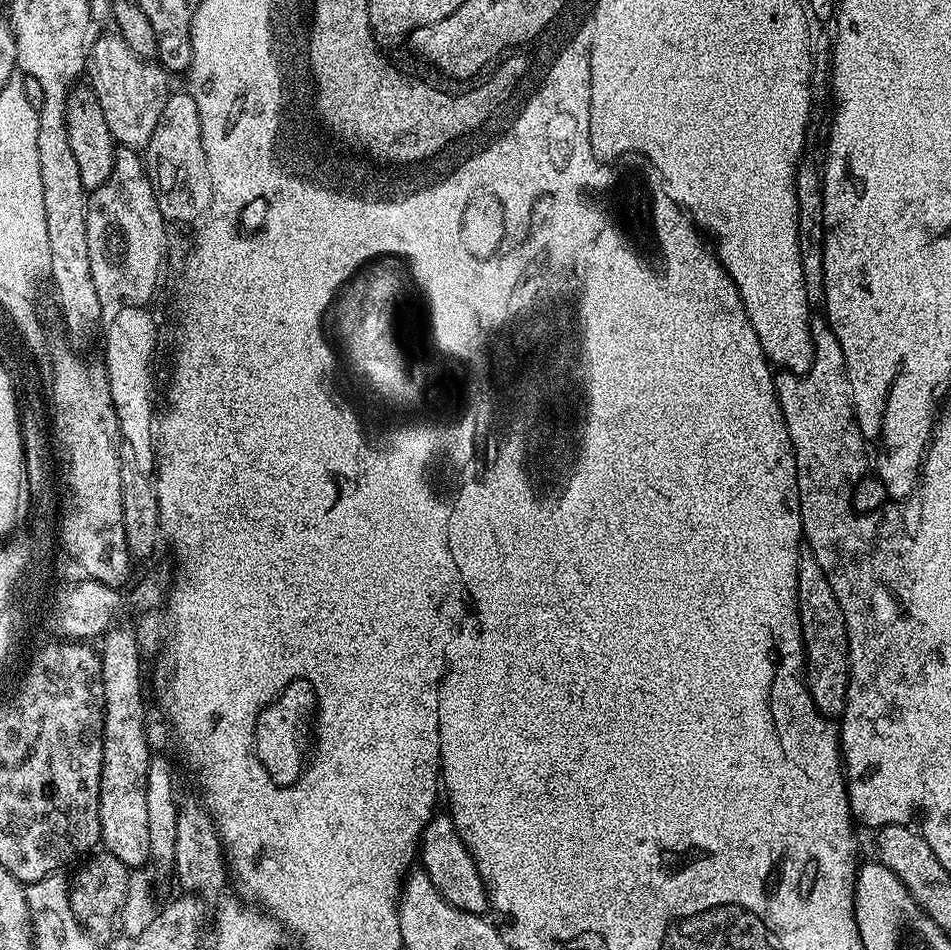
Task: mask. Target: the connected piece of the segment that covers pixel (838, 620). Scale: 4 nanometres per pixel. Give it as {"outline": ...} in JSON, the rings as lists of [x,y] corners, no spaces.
{"outline":[[[800,549],[798,564],[798,586],[796,587],[797,608],[800,616],[801,640],[805,650],[804,680],[808,695],[816,706],[816,711],[827,719],[837,719],[845,710],[847,698],[848,636],[845,630],[844,615],[838,606],[834,590],[821,575],[809,552]]]}

